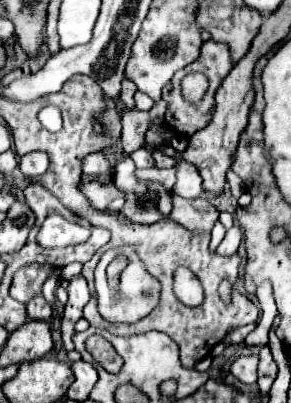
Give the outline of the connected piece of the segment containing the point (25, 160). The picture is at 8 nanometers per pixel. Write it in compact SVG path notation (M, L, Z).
M32 152L20 158L20 170L24 176L28 178L36 178L42 176L48 170L48 156L44 152Z

